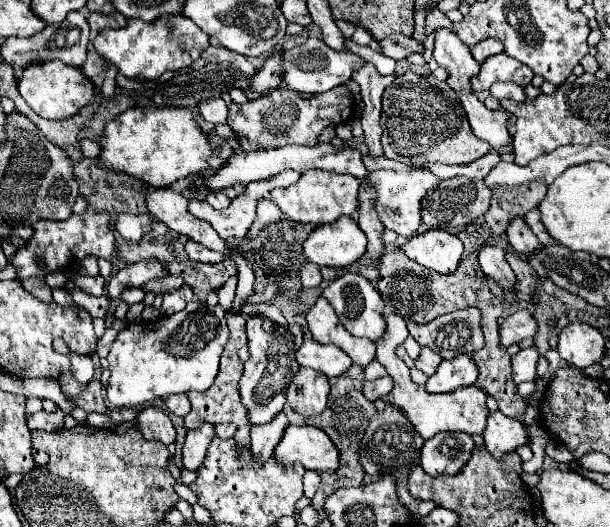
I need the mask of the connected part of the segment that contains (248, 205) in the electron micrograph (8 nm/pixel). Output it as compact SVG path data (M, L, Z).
M284 170L284 172L276 174L274 178L252 182L252 184L248 184L248 188L242 196L231 201L226 210L214 210L208 202L198 202L198 200L190 200L188 208L194 216L208 220L212 224L212 228L224 240L230 236L244 236L244 232L248 232L248 228L252 226L256 202L260 200L260 196L268 196L268 192L278 186L290 186L298 178L300 178L298 172Z

